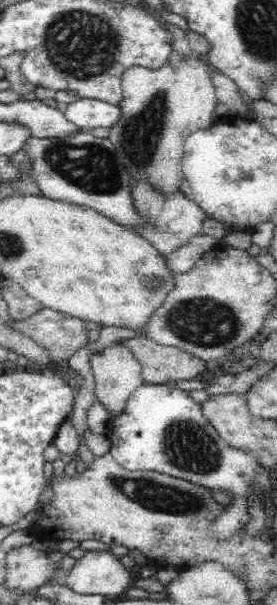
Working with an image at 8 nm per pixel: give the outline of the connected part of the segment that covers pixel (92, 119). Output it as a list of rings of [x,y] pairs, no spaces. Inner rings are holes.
[[[78,98],[75,102],[63,104],[62,109],[65,118],[84,131],[109,128],[120,117],[118,106],[88,98]]]

